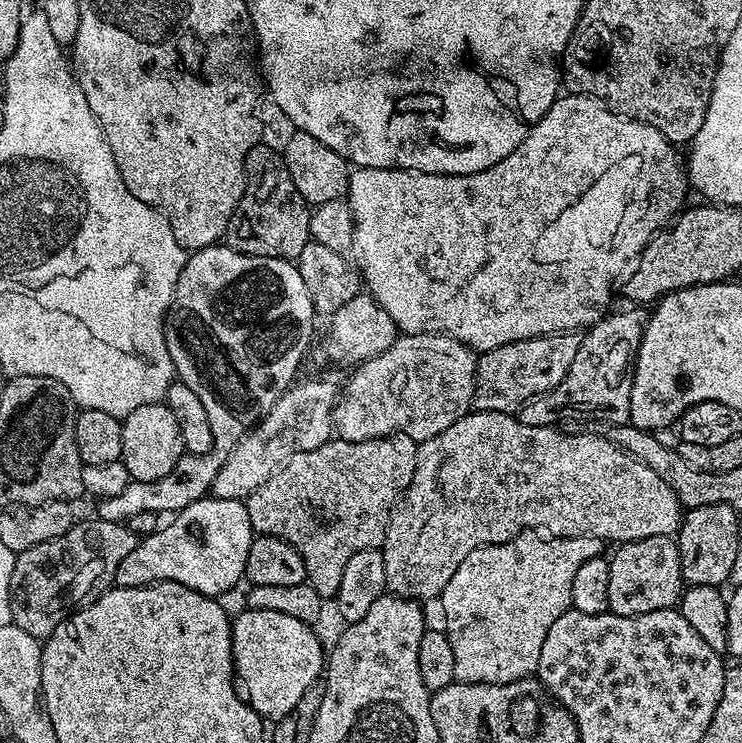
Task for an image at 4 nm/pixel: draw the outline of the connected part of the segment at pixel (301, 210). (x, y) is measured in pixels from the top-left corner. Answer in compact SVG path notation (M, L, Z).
M258 143L246 154L244 163L244 193L228 223L226 233L227 247L266 258L295 261L302 254L302 246L310 242L310 205L298 194L298 186L294 186L294 178L290 178L290 170L286 170L286 162L281 153Z

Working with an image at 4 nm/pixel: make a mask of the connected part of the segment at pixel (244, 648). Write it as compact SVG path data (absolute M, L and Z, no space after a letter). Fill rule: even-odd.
M245 607L243 611L231 617L232 666L248 705L265 721L275 722L290 714L290 710L298 706L302 694L306 694L306 690L310 690L310 686L321 679L326 668L326 648L320 645L319 638L312 633L313 625L298 622L298 618L278 614L278 610Z

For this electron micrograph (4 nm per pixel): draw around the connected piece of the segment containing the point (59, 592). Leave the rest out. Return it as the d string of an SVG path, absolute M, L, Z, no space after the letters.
M91 518L73 523L62 538L50 538L50 542L42 542L39 546L30 546L30 550L16 553L14 574L10 578L10 594L12 595L12 623L16 624L26 634L30 634L41 642L48 639L61 622L71 616L85 604L93 604L103 592L113 587L118 565L122 558L134 550L138 542L137 536L128 529L127 523L110 522L99 518Z

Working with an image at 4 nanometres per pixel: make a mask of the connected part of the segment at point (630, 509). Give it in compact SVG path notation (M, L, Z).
M473 410L454 426L446 426L442 434L419 441L414 478L392 509L384 535L387 591L417 602L439 597L470 550L501 544L529 530L543 530L549 537L593 536L605 542L675 537L679 533L680 499L650 466L619 448L607 435L560 430L556 426L526 426L507 412Z

